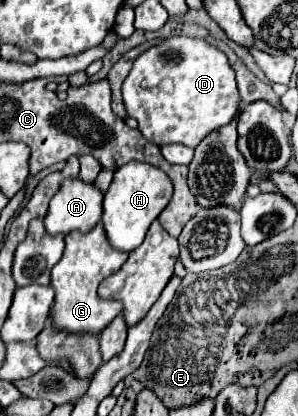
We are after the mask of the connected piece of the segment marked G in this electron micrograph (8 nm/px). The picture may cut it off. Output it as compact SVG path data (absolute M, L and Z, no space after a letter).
M97 223L97 227L93 227L87 233L81 231L67 233L63 257L51 271L51 287L55 289L55 303L51 307L49 321L55 327L65 329L73 335L85 335L85 333L99 335L121 313L123 305L119 305L119 301L101 299L97 295L97 287L105 277L119 271L127 261L127 257L129 257L127 253L115 251L109 245L103 223Z

